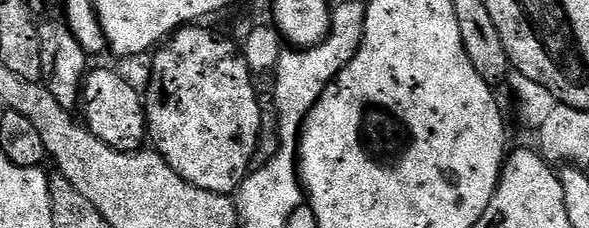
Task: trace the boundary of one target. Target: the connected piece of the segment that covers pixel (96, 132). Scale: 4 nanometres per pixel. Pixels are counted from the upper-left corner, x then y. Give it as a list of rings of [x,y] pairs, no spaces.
[[[98,68],[85,77],[82,85],[84,108],[86,104],[85,127],[91,134],[100,138],[117,152],[136,152],[147,143],[148,125],[146,122],[146,105],[141,91],[138,92],[118,72],[110,68]]]

